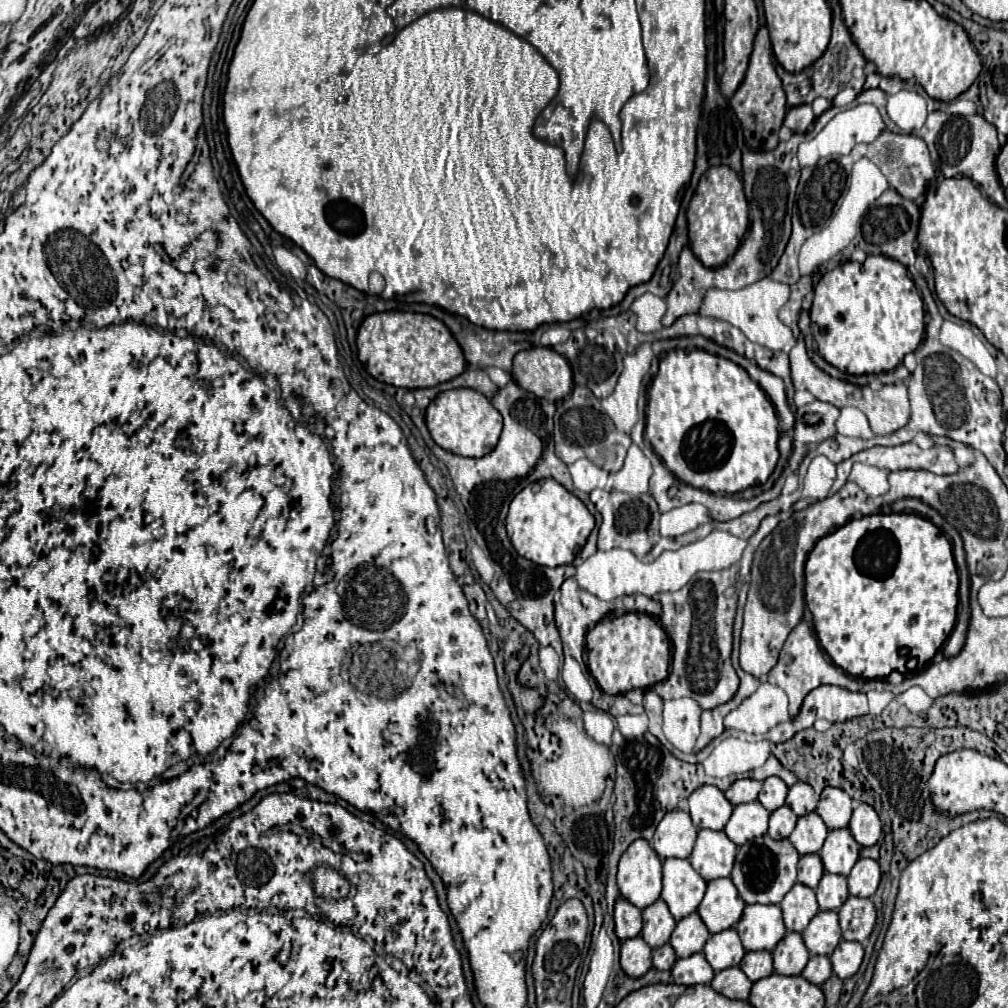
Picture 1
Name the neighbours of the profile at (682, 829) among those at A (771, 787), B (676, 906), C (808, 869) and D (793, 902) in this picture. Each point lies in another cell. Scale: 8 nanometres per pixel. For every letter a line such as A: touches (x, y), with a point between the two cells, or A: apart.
A: apart
B: touches (674, 857)
C: apart
D: apart

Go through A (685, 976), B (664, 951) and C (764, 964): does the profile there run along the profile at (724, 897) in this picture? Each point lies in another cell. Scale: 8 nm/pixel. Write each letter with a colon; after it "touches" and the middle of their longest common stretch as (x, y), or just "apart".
A: apart
B: apart
C: apart

